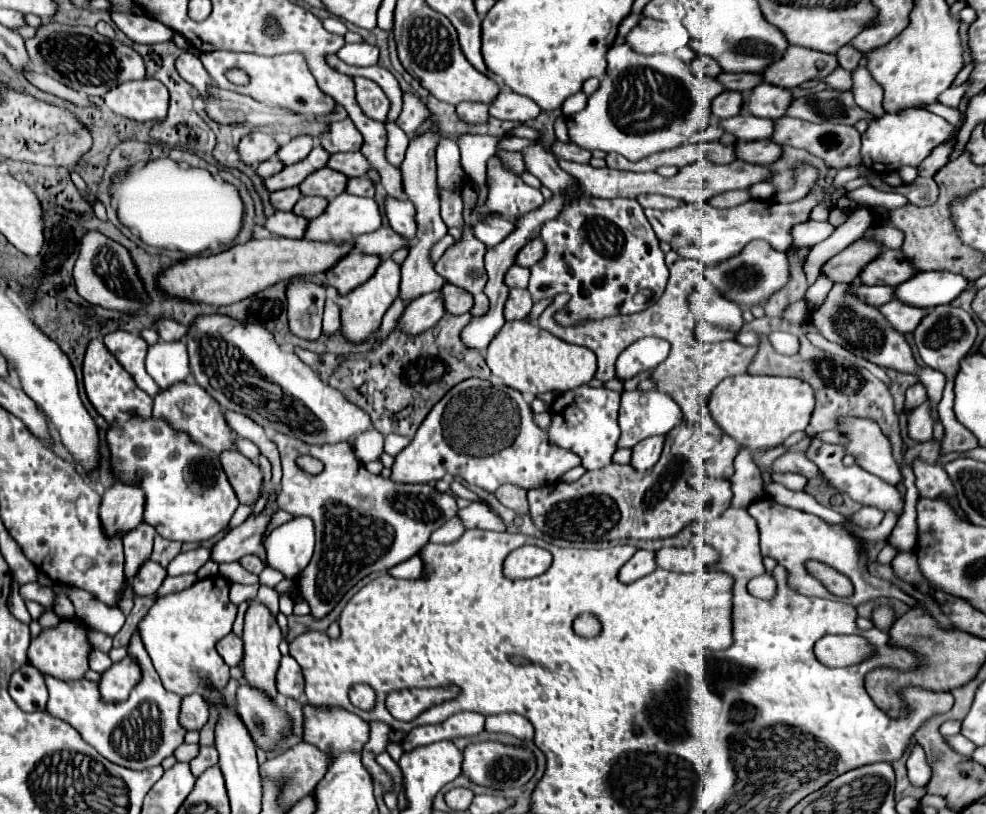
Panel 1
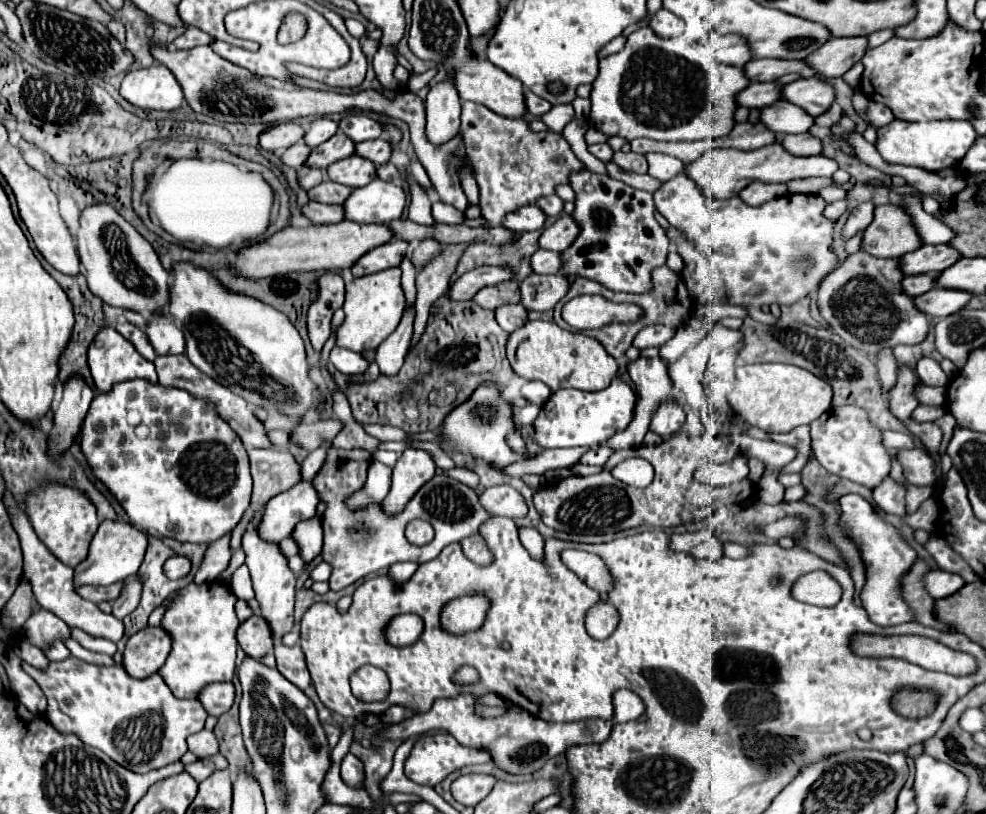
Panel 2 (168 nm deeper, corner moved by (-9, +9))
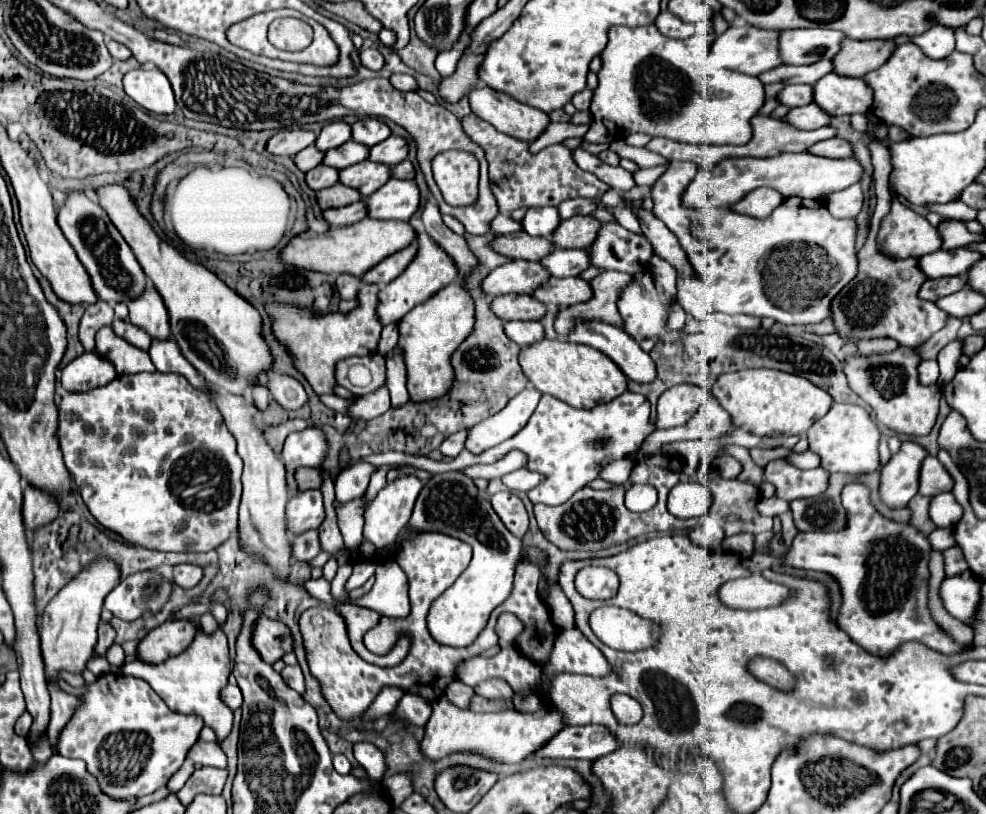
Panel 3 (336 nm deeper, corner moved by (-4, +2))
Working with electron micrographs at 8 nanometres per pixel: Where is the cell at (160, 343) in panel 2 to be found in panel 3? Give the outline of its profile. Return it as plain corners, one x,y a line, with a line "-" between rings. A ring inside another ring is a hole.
150,282
138,298
128,302
128,310
130,310
130,322
144,328
152,338
170,338
166,304

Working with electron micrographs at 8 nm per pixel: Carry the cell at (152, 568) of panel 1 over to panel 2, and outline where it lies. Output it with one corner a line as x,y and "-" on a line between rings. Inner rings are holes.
179,555
169,557
169,559
165,561
165,565
163,565
163,573
165,573
169,579
181,579
183,575
189,573
189,569
191,569
189,559
187,559
187,557
179,557

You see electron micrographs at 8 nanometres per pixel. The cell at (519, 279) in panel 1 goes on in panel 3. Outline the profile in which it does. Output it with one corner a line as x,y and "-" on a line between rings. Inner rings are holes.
558,248
558,250
554,250
554,254
550,254
550,258
542,260
542,264
556,278
578,276
590,266
590,252
586,248
578,248
578,250

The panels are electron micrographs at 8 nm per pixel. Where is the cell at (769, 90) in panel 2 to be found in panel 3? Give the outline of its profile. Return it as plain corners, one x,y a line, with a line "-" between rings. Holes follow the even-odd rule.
786,86
780,94
778,100
788,106
806,106
814,102
814,88
812,86

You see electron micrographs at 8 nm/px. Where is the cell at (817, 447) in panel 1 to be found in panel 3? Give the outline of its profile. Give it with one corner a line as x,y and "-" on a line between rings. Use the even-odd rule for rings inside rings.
832,404
832,408
808,430
810,450
822,458
822,468
828,472
848,472
848,474
866,474
878,468
878,442
880,432
876,422
862,406
854,404

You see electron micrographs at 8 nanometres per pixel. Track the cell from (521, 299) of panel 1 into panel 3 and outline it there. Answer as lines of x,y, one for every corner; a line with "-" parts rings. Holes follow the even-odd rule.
550,278
546,286
540,286
534,294
540,302
558,302
560,306
572,306
588,302
592,298
590,282
582,278

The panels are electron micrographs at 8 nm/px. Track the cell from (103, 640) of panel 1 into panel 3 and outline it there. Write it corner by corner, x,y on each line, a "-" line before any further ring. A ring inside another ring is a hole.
112,644
110,650
108,650
108,654
106,654
106,658
108,658
108,662
112,666
122,666
124,664
124,650
122,650
122,646

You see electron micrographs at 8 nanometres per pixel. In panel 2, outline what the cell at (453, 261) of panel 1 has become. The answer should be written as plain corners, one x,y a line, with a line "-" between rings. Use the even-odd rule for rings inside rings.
507,303
499,309
495,309
495,319
507,333
511,333
511,331
523,327
523,323
527,321
527,311
519,303

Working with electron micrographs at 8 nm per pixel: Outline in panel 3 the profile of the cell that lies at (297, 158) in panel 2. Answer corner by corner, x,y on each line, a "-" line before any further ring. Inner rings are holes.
310,146
310,148
302,150
302,152
298,152
294,160
296,160
296,166
298,166
300,170
308,172
308,170
316,168
316,166
324,160
324,152
320,152
316,146

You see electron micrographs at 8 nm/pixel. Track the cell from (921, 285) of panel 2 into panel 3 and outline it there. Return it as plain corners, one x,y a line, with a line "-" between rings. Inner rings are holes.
954,276
954,278
934,278
934,280
926,280
922,290
920,290
920,298
926,300
938,300
942,296
960,292
966,288
966,280
968,276

